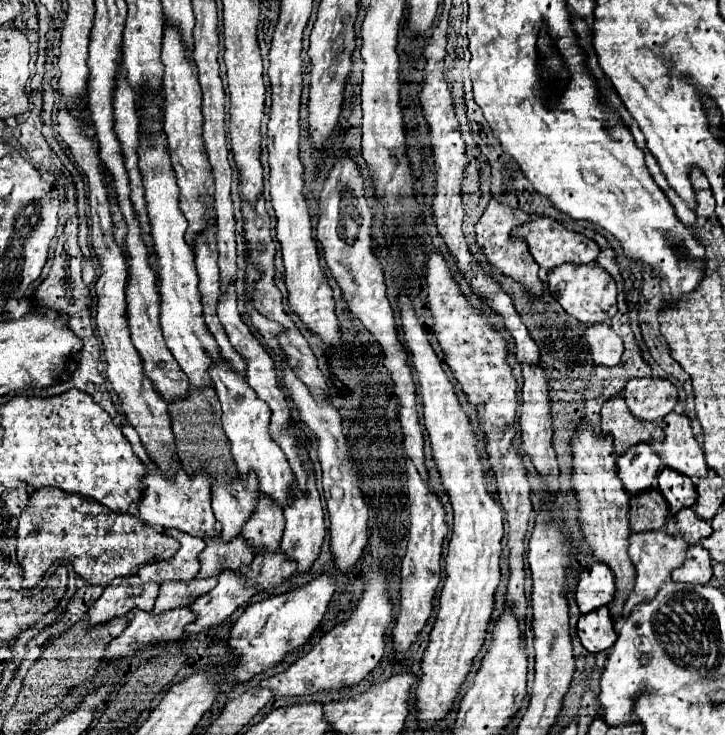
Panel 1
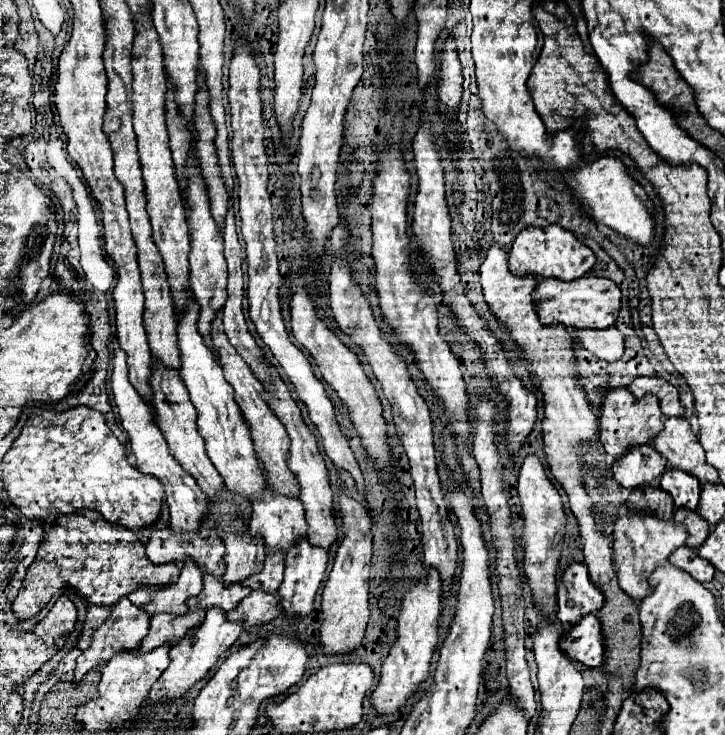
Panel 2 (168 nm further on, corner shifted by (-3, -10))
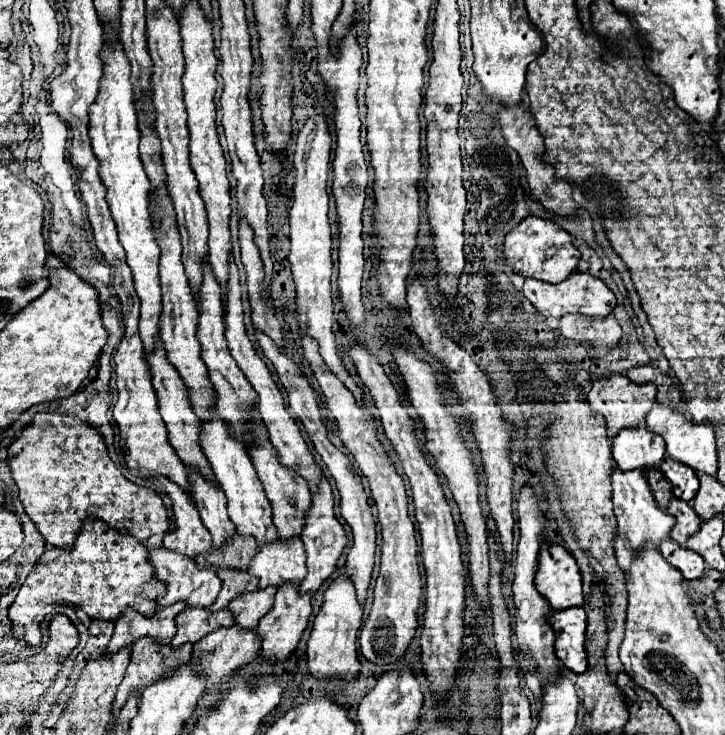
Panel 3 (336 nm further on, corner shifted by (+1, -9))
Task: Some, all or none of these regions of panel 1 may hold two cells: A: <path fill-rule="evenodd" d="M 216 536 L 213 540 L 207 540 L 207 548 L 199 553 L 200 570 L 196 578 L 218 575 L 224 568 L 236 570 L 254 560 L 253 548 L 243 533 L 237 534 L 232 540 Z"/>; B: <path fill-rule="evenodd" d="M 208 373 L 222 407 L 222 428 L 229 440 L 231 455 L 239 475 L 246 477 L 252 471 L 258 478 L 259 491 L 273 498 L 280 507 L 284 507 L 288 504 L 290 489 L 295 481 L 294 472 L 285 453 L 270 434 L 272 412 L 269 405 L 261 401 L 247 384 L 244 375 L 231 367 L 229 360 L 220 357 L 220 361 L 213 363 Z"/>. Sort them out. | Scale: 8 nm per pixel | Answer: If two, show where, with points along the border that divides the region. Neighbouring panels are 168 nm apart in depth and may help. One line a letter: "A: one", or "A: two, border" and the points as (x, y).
A: one
B: one

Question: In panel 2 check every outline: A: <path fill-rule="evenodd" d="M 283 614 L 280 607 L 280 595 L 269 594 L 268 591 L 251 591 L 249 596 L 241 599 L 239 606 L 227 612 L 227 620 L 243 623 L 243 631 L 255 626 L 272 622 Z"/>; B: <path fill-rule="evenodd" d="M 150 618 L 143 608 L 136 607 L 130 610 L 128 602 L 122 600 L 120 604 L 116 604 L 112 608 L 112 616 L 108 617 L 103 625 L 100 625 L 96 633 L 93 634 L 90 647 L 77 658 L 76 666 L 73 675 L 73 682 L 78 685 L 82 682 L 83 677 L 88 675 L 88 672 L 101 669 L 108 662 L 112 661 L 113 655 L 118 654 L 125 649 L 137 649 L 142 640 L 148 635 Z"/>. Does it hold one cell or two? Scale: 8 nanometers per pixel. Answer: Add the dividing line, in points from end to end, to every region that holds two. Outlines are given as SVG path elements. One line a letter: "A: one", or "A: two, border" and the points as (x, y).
A: one
B: one

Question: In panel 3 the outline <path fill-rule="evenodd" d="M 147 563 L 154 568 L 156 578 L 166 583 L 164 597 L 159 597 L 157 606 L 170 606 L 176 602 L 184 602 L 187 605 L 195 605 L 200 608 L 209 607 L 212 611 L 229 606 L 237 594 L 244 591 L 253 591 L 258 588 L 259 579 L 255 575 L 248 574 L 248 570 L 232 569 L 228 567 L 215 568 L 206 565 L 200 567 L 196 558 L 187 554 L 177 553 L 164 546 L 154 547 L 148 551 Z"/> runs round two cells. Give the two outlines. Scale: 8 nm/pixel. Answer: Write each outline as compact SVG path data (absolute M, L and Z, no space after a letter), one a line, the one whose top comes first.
M164 546L150 549L147 563L154 568L156 578L160 578L166 583L167 590L164 597L159 597L159 600L157 600L158 607L184 602L187 605L210 608L222 589L222 581L218 578L215 566L206 565L205 567L200 567L196 562L196 558L188 557L187 554L177 553Z
M228 567L217 568L218 578L222 581L222 589L216 601L210 606L210 610L217 611L229 606L237 594L244 591L253 591L258 588L259 579L255 575L248 574L248 570L232 569Z

